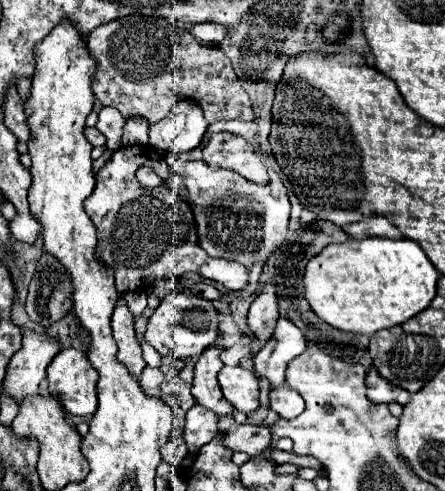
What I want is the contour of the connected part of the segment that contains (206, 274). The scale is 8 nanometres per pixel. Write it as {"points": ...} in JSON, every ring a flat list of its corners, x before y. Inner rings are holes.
{"points":[[151,146,117,148,95,178,97,184,93,194,85,200,85,212,97,228,97,260,113,270,119,294,129,290,145,292,155,280,179,278,187,272,197,272,203,278,235,290,248,284,248,273,242,264,211,258,199,248,191,206,167,188,165,180,169,178,169,164,165,154,155,152],[141,164,151,166,163,178,163,184,157,188,141,188,135,178]]}

